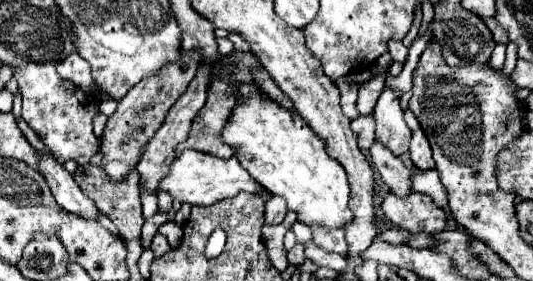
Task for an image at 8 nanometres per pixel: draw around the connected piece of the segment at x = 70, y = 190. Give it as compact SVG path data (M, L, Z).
M42 152L38 154L38 170L46 178L56 202L64 210L98 220L96 204L88 196L82 194L72 174L52 154L42 154Z

